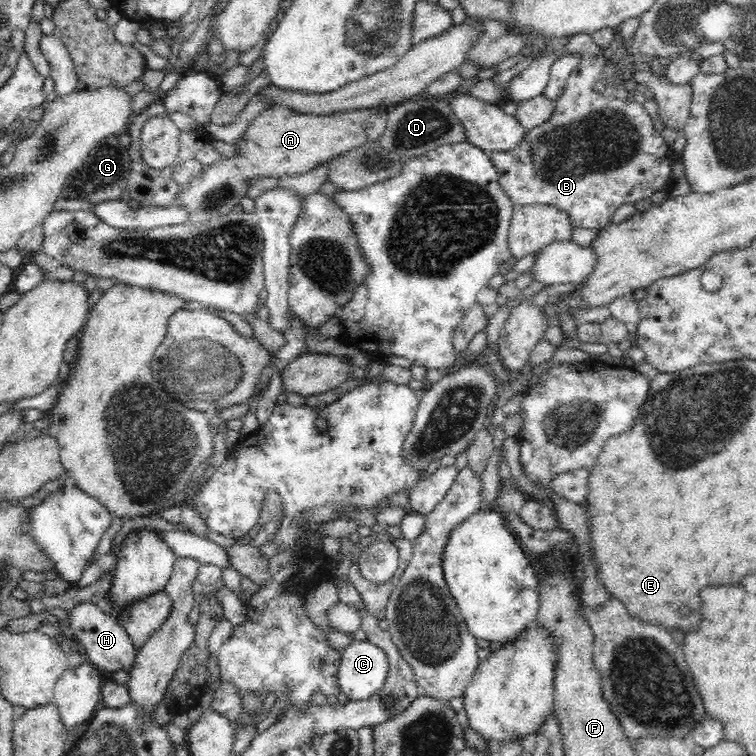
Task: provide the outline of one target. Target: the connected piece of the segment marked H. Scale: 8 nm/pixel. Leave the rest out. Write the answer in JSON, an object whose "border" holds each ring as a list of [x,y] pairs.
{"border":[[[81,603],[75,606],[72,612],[67,613],[67,619],[68,626],[56,619],[58,626],[63,629],[65,638],[80,641],[89,656],[90,663],[93,663],[104,676],[118,670],[130,671],[134,666],[138,650],[134,647],[127,630],[110,613],[105,614],[96,604]]]}

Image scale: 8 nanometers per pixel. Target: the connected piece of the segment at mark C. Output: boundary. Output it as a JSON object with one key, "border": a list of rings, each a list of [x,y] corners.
{"border":[[[352,640],[342,650],[337,686],[350,701],[366,700],[384,686],[388,672],[387,654],[379,646]]]}

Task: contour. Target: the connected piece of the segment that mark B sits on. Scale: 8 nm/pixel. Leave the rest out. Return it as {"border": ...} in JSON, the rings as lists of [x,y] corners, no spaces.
{"border":[[[604,55],[584,56],[572,72],[564,92],[556,98],[556,108],[545,124],[527,130],[518,148],[510,152],[487,151],[498,171],[498,180],[515,206],[552,205],[563,210],[574,227],[603,229],[622,204],[635,205],[672,183],[675,155],[654,128],[654,120],[642,105],[642,98],[631,96],[610,77]]]}

